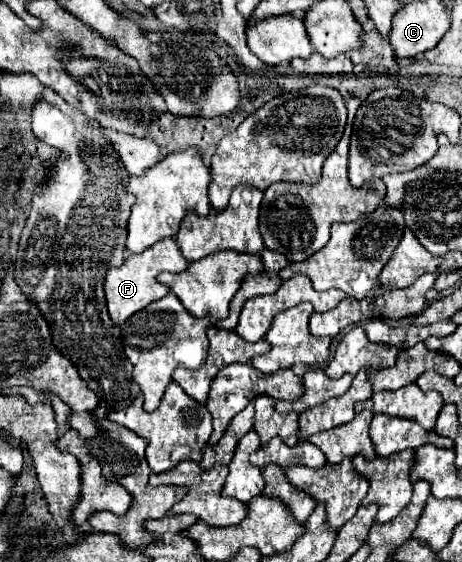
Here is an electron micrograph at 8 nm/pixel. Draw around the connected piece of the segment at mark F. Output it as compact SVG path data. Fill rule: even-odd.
M165 239L165 241L159 241L157 245L145 249L145 253L141 255L131 255L121 267L115 267L115 269L109 269L107 277L105 277L105 283L103 283L103 291L105 291L105 301L107 301L107 311L109 311L109 317L115 325L123 325L133 313L141 311L145 305L161 299L163 295L169 293L169 289L165 285L161 285L157 281L157 275L161 271L171 271L171 273L181 273L187 269L187 261L185 257L181 257L181 251L177 249L177 243L175 239Z

